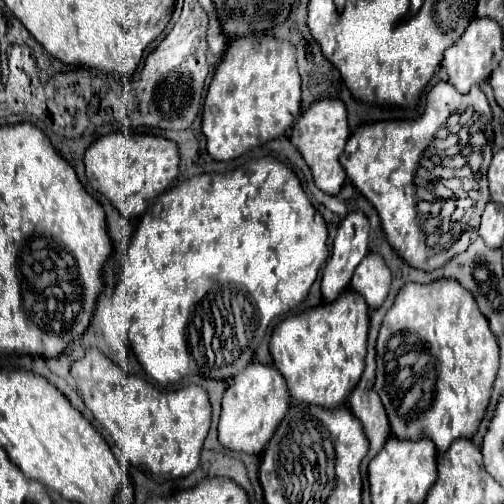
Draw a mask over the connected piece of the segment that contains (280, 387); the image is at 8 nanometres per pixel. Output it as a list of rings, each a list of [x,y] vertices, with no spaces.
[[[253,362],[233,378],[231,386],[223,394],[223,410],[217,426],[219,442],[231,450],[261,454],[267,448],[279,422],[285,418],[287,410],[289,392],[281,372],[275,366]]]

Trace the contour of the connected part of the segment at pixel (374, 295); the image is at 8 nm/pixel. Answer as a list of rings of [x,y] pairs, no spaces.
[[[371,252],[357,266],[351,286],[357,292],[361,292],[361,296],[365,296],[371,308],[379,308],[385,302],[391,288],[391,270],[379,254]]]

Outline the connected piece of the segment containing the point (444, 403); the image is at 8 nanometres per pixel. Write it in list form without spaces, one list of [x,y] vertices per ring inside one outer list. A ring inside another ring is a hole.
[[[437,280],[437,282],[429,282],[429,284],[417,284],[417,282],[409,282],[401,288],[401,292],[395,298],[393,308],[387,312],[381,332],[379,332],[379,340],[377,340],[377,394],[381,396],[381,402],[387,410],[391,428],[393,428],[393,436],[399,440],[419,440],[419,438],[431,438],[437,446],[439,452],[447,452],[449,446],[457,440],[457,438],[473,438],[475,432],[479,430],[479,424],[487,412],[489,400],[491,400],[491,392],[493,392],[493,382],[495,382],[495,374],[499,368],[499,344],[495,334],[489,328],[487,318],[479,312],[477,302],[473,300],[471,292],[467,288],[463,288],[457,280]]]

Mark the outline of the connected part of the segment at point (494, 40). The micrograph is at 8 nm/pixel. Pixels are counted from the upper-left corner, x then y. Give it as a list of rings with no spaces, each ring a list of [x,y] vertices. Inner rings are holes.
[[[473,18],[469,28],[465,30],[465,34],[461,36],[461,40],[445,50],[443,68],[449,74],[449,82],[461,94],[465,94],[465,92],[469,92],[469,88],[473,84],[485,82],[491,76],[491,72],[497,68],[501,58],[503,58],[503,30],[501,30],[501,26],[491,18]]]

